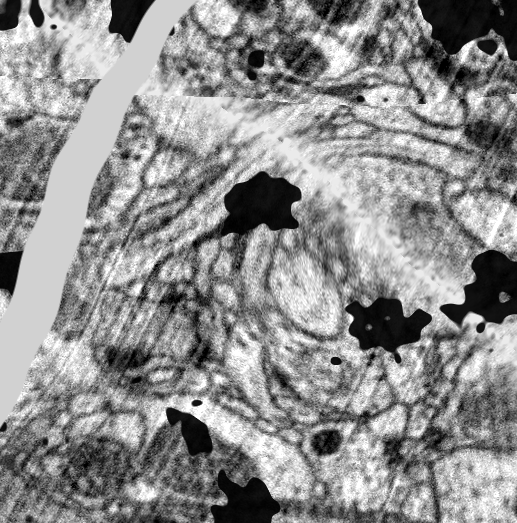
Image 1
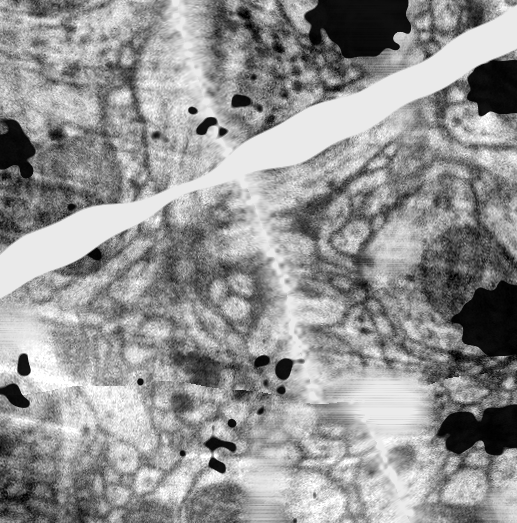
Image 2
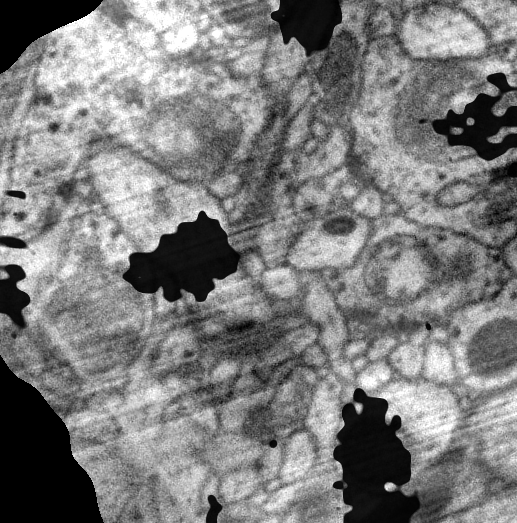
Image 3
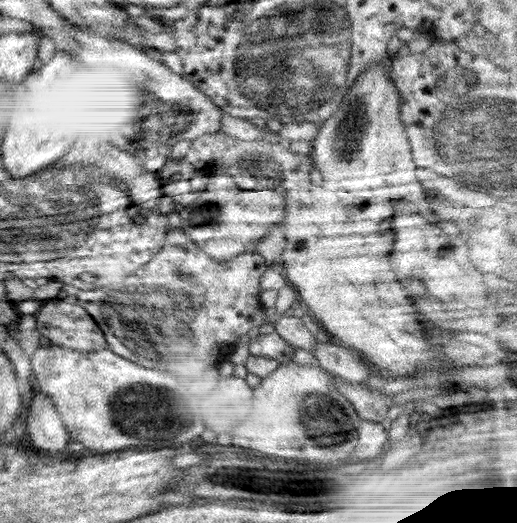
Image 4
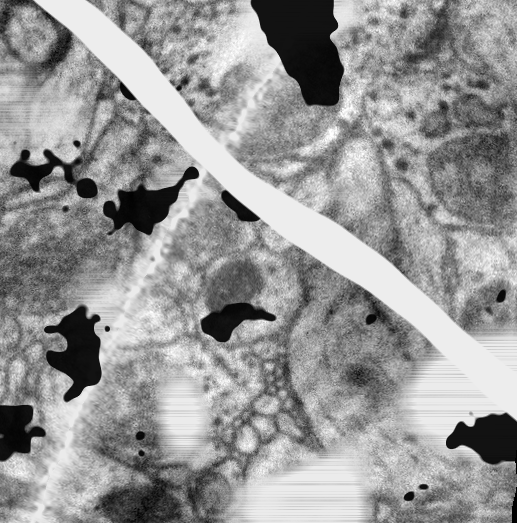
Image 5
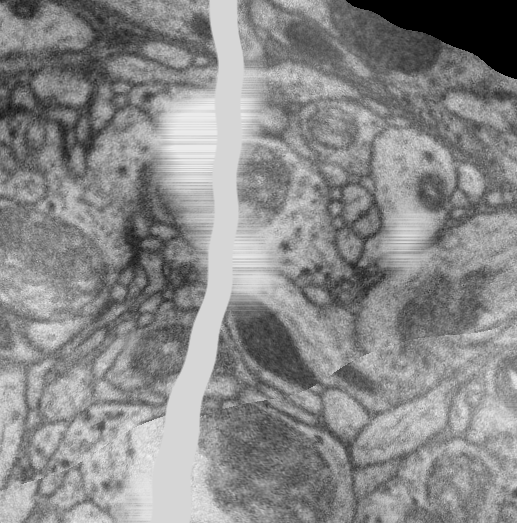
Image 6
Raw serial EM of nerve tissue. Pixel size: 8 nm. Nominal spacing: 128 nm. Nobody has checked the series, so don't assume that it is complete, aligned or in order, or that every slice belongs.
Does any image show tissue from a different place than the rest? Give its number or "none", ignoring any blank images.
none

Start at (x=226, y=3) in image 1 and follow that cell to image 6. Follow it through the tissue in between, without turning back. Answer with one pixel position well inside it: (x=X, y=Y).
(x=83, y=521)

